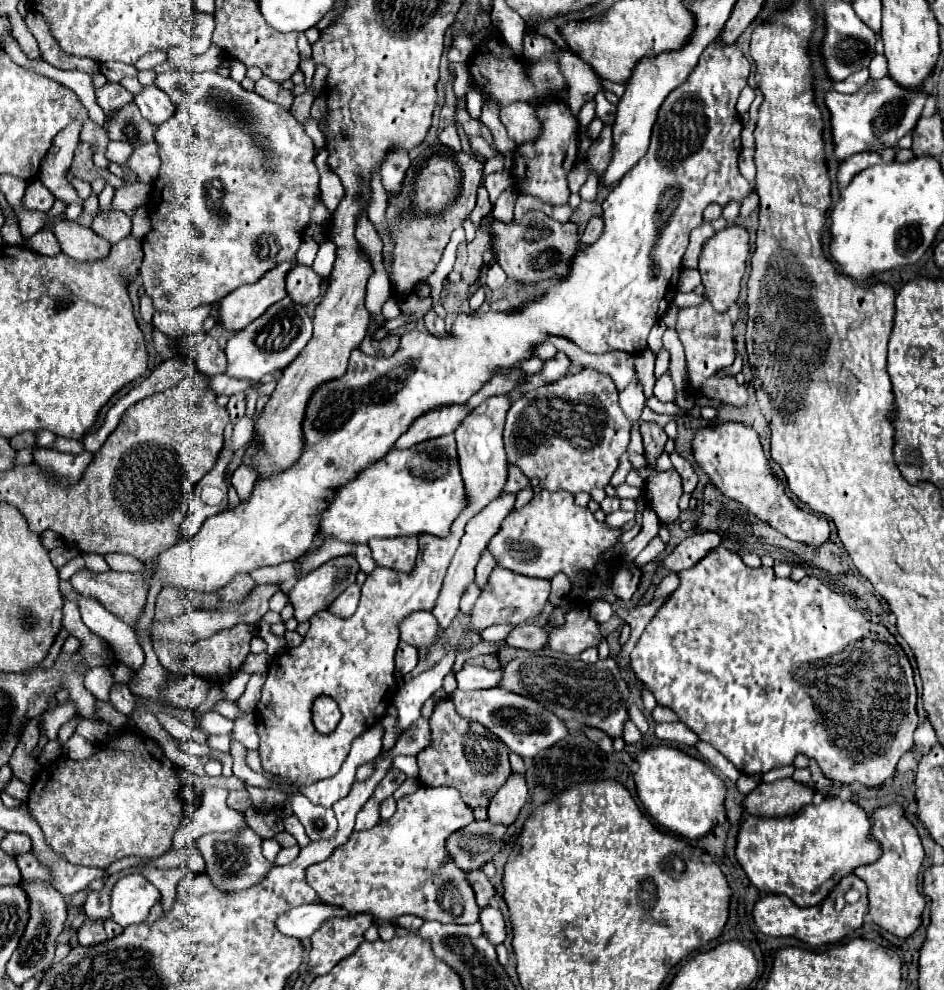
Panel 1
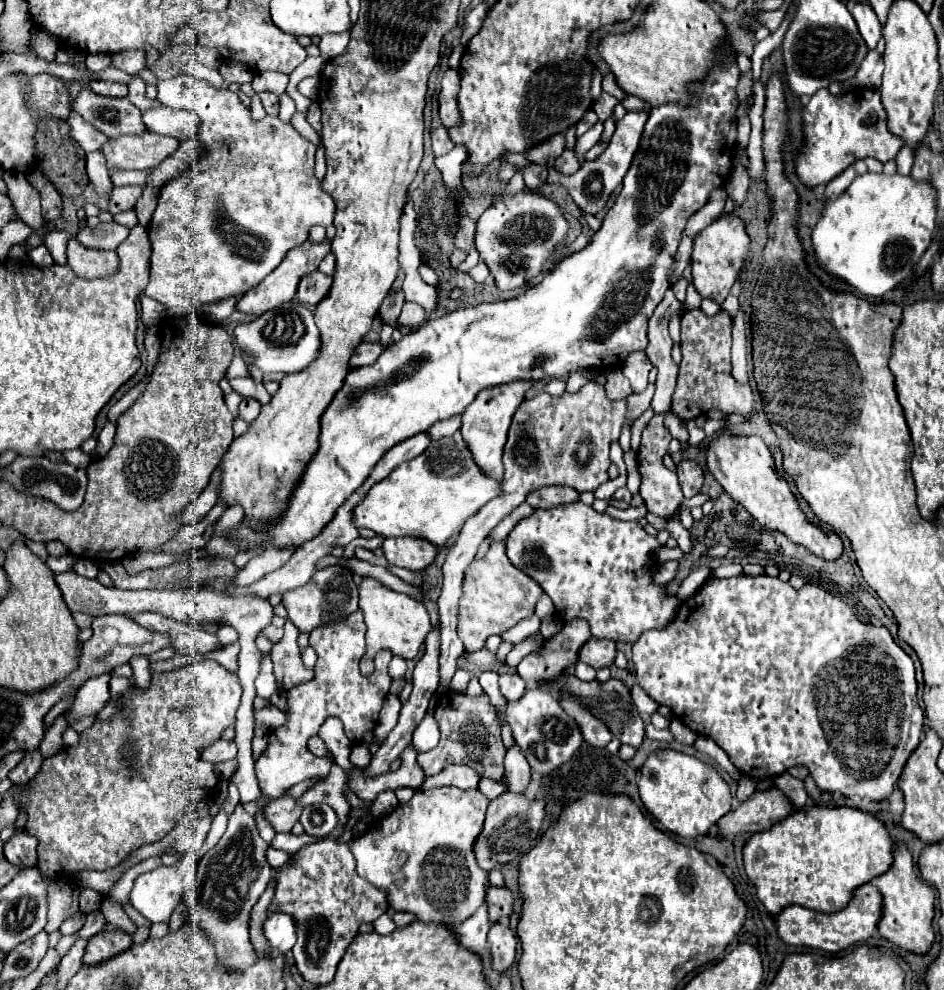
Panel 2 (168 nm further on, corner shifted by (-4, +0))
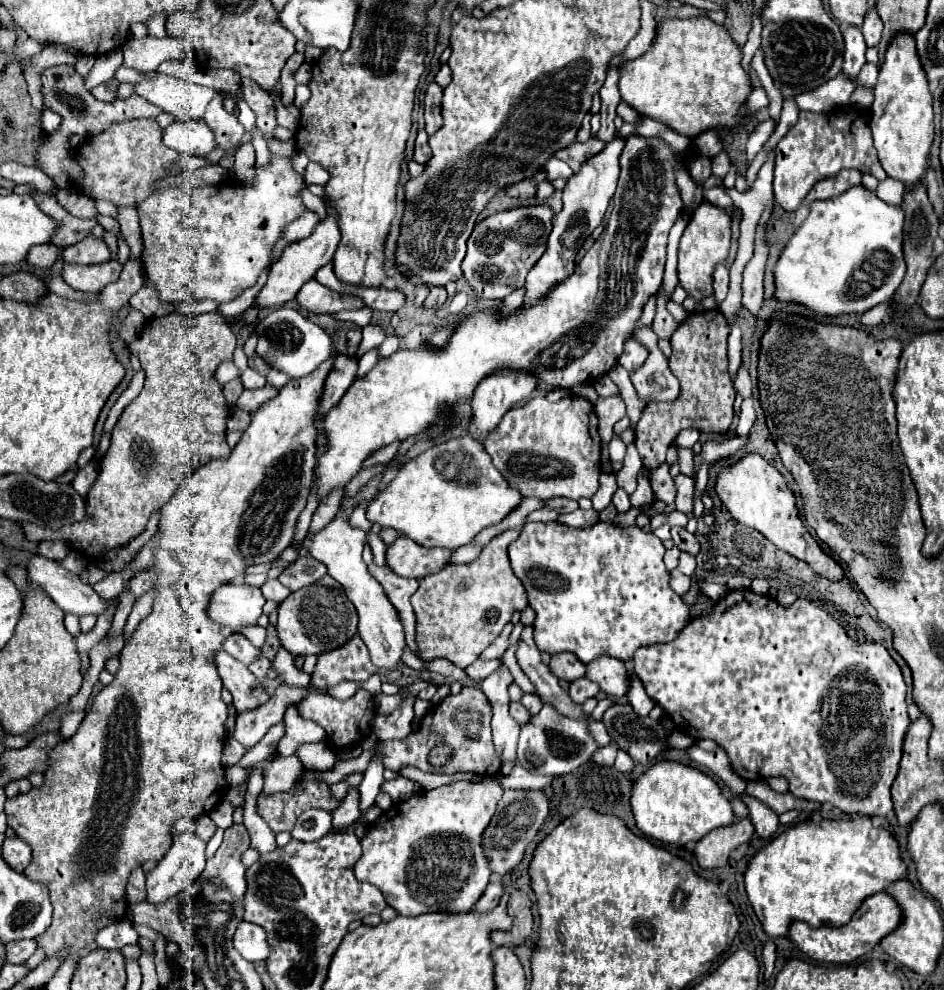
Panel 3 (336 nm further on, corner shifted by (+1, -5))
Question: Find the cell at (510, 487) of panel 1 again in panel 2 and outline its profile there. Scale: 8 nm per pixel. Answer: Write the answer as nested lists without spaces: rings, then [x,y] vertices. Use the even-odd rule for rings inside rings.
[[[565,486],[539,488],[527,496],[527,504],[531,504],[533,508],[553,508],[553,506],[571,504],[577,500],[579,500],[579,492]]]

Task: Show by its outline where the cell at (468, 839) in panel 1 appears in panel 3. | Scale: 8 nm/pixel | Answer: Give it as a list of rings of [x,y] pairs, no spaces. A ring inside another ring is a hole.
[[[504,791],[498,809],[482,835],[482,849],[488,857],[488,867],[496,875],[512,871],[524,857],[528,843],[536,837],[548,815],[548,799],[542,791]]]

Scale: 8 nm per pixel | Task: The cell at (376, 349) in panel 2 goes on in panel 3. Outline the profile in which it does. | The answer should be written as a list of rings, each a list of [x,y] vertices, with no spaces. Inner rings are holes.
[[[340,353],[336,359],[336,365],[332,367],[332,373],[328,375],[328,381],[324,385],[324,413],[320,413],[320,419],[326,415],[326,411],[336,405],[356,379],[358,371],[358,359],[350,357],[346,353]]]

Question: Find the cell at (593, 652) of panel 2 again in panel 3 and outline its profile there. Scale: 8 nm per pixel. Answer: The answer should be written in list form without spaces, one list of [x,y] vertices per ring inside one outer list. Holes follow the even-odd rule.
[[[600,655],[586,665],[586,677],[598,683],[600,689],[614,699],[620,699],[626,695],[628,691],[626,675],[628,675],[626,665],[614,657]]]

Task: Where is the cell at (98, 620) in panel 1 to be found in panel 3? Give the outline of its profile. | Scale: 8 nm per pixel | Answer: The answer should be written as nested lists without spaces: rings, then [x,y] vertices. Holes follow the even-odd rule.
[[[232,633],[232,637],[228,637],[228,641],[224,641],[224,651],[230,653],[232,657],[236,657],[240,663],[244,665],[250,665],[254,663],[262,651],[258,647],[254,647],[244,635],[240,633]]]

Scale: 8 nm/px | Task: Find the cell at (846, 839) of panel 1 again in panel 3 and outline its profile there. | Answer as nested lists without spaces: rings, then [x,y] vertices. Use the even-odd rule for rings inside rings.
[[[822,819],[818,823],[804,821],[788,827],[784,833],[768,841],[750,861],[744,871],[744,883],[748,899],[758,915],[768,937],[784,937],[792,921],[806,921],[812,927],[820,925],[846,925],[852,913],[860,907],[860,901],[872,893],[884,891],[892,881],[906,877],[906,865],[902,863],[898,841],[882,827],[876,827],[872,819],[858,821],[834,821]]]

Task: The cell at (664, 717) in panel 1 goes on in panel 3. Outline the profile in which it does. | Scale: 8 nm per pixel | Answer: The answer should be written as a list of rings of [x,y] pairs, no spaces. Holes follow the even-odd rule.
[[[690,747],[688,755],[692,761],[708,767],[716,777],[720,777],[732,789],[734,795],[742,793],[746,789],[746,781],[740,781],[740,777],[736,777],[736,773],[732,773],[724,749],[718,747],[714,753],[708,753],[708,751],[702,751],[700,747]]]

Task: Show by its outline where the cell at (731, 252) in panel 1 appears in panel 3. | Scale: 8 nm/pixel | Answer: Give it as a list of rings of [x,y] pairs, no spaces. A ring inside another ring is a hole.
[[[702,203],[690,217],[688,227],[680,239],[678,247],[678,279],[690,297],[702,301],[704,297],[714,295],[714,269],[726,261],[732,243],[732,219],[724,209],[718,209],[710,203]]]

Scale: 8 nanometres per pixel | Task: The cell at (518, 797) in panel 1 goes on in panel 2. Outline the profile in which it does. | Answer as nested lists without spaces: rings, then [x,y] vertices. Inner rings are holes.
[[[513,744],[511,748],[507,748],[507,754],[505,754],[503,780],[509,784],[511,792],[523,792],[529,784],[529,778],[531,778],[529,762],[525,760],[525,756],[521,756],[521,750],[517,748],[517,744]]]

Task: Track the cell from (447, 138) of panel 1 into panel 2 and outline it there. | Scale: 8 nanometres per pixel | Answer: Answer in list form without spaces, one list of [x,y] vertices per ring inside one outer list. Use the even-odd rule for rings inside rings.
[[[443,126],[431,130],[431,144],[433,144],[433,154],[435,154],[435,156],[447,154],[447,152],[453,150],[453,142],[449,140],[447,128],[443,128]]]

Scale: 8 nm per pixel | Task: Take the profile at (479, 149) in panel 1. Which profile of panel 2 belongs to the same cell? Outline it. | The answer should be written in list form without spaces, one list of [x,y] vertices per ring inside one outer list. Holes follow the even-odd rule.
[[[529,164],[525,170],[523,170],[523,176],[525,176],[525,184],[529,190],[541,186],[545,180],[547,180],[547,168],[545,166],[539,166],[539,164]]]

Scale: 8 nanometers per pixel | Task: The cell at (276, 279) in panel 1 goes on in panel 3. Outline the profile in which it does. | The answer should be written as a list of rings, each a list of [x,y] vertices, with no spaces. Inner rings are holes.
[[[328,207],[328,217],[324,221],[320,221],[316,225],[316,229],[312,231],[310,237],[302,239],[302,241],[294,241],[290,245],[284,247],[280,259],[270,267],[268,271],[268,281],[266,285],[260,289],[260,293],[256,295],[254,299],[254,305],[252,309],[254,311],[262,311],[266,307],[280,307],[288,301],[292,301],[296,297],[296,293],[300,291],[300,287],[310,281],[314,277],[314,273],[324,267],[326,263],[332,261],[334,257],[334,251],[338,247],[338,241],[340,241],[340,231],[338,231],[338,223],[336,223],[336,217],[332,213],[332,209]]]

